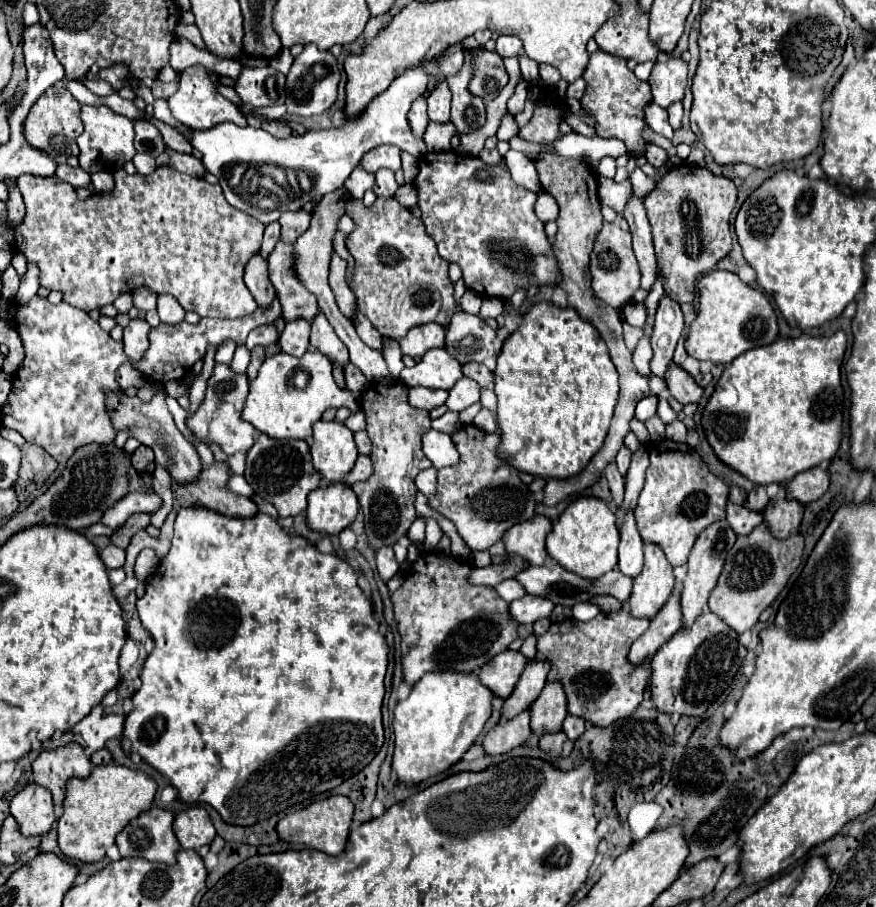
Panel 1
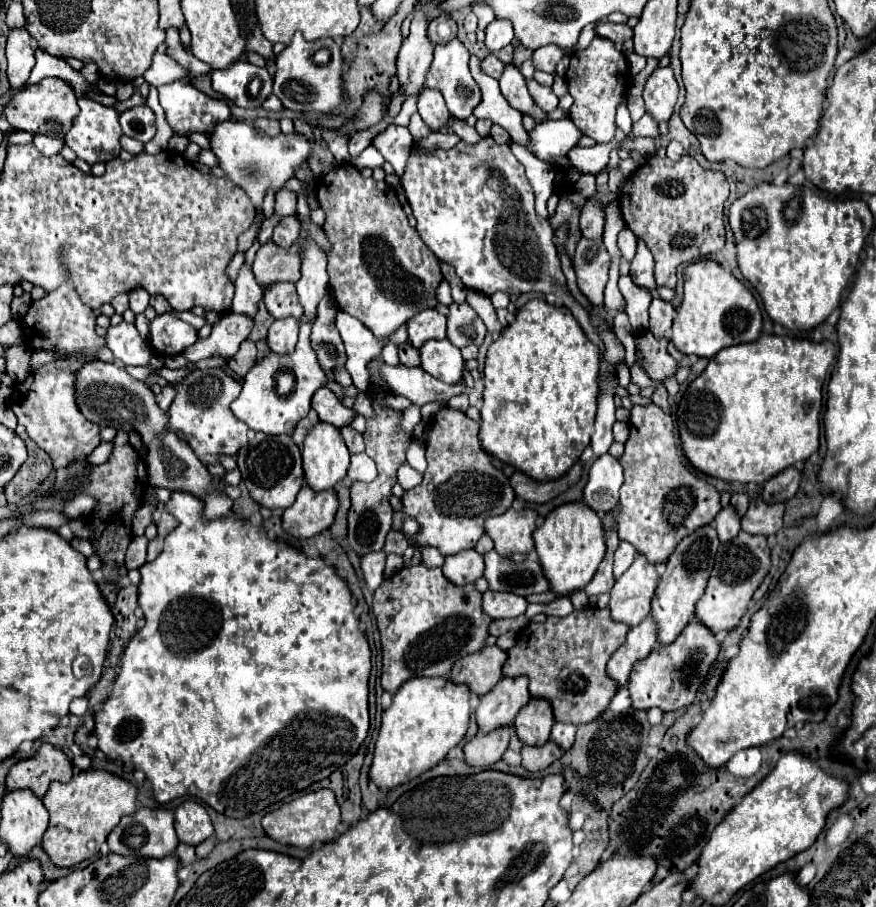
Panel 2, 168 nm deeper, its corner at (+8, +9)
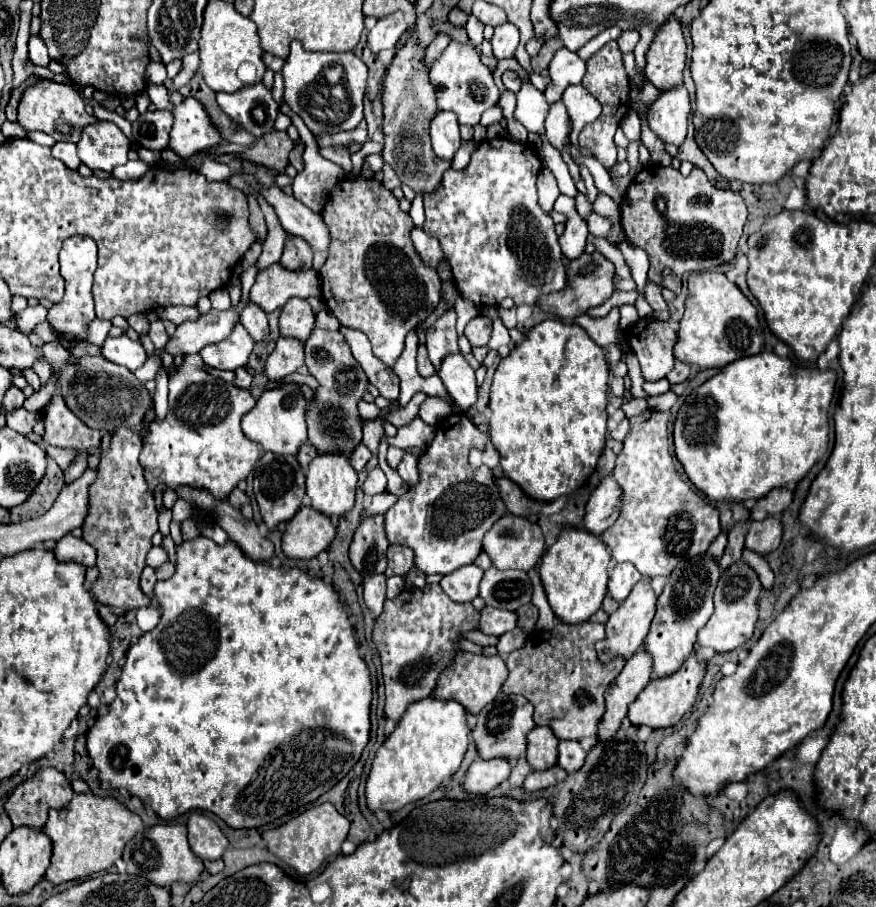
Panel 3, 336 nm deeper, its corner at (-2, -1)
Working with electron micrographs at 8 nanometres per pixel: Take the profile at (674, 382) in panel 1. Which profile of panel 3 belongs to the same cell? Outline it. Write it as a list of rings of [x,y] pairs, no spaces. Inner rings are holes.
[[[653,316],[641,318],[625,330],[625,340],[639,358],[645,380],[661,380],[673,370],[675,338],[677,334],[669,328],[669,324],[659,322]]]

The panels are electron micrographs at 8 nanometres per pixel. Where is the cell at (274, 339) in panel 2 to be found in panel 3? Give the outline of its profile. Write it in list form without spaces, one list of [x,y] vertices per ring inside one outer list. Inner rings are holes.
[[[279,338],[275,350],[265,360],[265,374],[271,382],[275,382],[275,380],[281,380],[281,378],[297,372],[301,366],[303,366],[303,344],[295,338]]]

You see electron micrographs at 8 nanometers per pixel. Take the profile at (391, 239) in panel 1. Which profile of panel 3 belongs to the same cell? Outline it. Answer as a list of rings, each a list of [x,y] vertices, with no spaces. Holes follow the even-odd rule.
[[[361,176],[357,180],[339,182],[331,190],[321,216],[331,236],[329,258],[319,270],[323,300],[339,324],[365,332],[373,344],[373,354],[385,366],[393,368],[405,348],[407,332],[417,328],[437,308],[441,300],[441,278],[437,272],[431,272],[431,268],[423,268],[423,264],[419,264],[419,256],[415,256],[415,248],[411,248],[409,238],[413,220],[409,214],[399,210],[399,200],[381,182]]]

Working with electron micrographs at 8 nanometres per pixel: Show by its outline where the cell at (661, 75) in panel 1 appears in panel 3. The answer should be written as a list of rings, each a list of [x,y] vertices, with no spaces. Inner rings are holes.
[[[679,86],[671,92],[661,92],[657,102],[647,112],[647,120],[659,140],[663,140],[665,144],[681,146],[687,136],[689,112],[689,94],[685,86]]]

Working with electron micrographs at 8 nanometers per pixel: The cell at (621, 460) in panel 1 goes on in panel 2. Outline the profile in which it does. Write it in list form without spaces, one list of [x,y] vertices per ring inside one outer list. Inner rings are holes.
[[[603,454],[589,470],[589,482],[583,490],[585,504],[599,514],[609,512],[619,502],[619,488],[623,484],[623,468],[617,458]]]

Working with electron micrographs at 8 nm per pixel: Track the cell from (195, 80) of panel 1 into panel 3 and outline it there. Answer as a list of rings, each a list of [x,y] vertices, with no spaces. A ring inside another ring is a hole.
[[[185,98],[183,104],[173,108],[173,114],[175,122],[167,148],[173,150],[177,156],[191,158],[193,154],[221,142],[219,132],[211,128],[211,120],[207,120],[207,114],[197,100]]]

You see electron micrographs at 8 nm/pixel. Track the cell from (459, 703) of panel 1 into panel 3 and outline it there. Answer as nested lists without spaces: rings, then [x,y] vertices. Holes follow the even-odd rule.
[[[425,698],[411,704],[373,758],[365,784],[367,808],[371,812],[397,812],[405,804],[429,796],[451,778],[459,770],[469,746],[471,730],[467,728],[465,718],[467,710],[457,700]]]

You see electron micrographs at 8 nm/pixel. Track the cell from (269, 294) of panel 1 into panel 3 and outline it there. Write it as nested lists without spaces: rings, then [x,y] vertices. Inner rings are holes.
[[[247,304],[245,310],[241,312],[241,324],[245,326],[245,330],[249,332],[249,336],[255,342],[263,342],[269,336],[269,324],[267,324],[267,314],[255,306],[255,304]]]

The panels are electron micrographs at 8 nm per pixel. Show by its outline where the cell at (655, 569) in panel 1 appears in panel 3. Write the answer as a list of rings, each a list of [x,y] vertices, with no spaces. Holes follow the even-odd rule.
[[[643,578],[643,580],[639,580],[639,582],[633,586],[631,594],[629,594],[629,596],[619,604],[619,608],[609,616],[609,620],[607,620],[607,624],[605,624],[605,630],[607,630],[605,638],[603,638],[601,642],[597,642],[597,654],[599,654],[599,660],[601,660],[601,662],[609,662],[609,656],[611,656],[611,658],[629,660],[629,658],[643,646],[643,640],[645,640],[647,632],[649,632],[649,624],[651,624],[651,620],[653,620],[653,616],[655,616],[655,600],[657,600],[657,596],[655,596],[655,592],[653,592],[649,580]],[[603,648],[609,648],[611,652],[605,654],[605,652],[601,652]]]

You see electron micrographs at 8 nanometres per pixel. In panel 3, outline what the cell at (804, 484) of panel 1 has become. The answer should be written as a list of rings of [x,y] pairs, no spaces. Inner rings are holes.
[[[775,488],[767,496],[763,496],[753,508],[749,520],[765,520],[767,516],[781,514],[793,500],[793,492],[787,488]]]

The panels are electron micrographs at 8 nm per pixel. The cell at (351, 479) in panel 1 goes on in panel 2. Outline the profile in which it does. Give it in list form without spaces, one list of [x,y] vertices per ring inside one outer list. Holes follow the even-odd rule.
[[[351,454],[351,466],[347,470],[347,476],[355,482],[355,480],[361,480],[361,482],[371,482],[375,476],[377,476],[377,466],[375,462],[365,454]]]

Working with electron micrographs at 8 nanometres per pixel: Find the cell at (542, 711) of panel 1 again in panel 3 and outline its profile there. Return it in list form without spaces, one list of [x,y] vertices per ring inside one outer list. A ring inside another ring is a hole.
[[[535,726],[527,736],[527,762],[533,770],[547,770],[557,764],[557,744],[559,740],[549,728]]]

